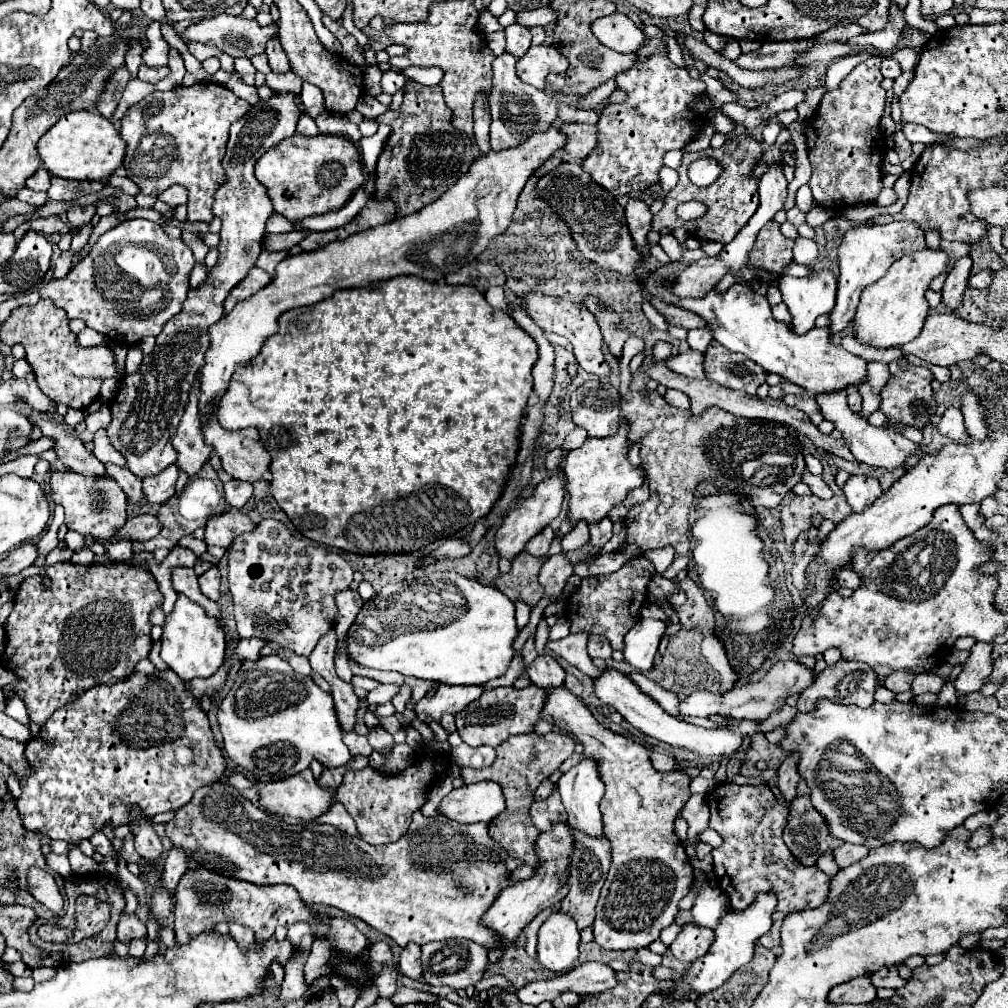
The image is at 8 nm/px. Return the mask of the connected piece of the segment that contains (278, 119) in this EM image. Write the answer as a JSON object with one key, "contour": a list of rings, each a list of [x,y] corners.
{"contour":[[[292,93],[272,95],[270,101],[262,101],[260,105],[252,107],[246,117],[232,123],[228,151],[222,161],[228,183],[224,183],[214,193],[212,207],[212,213],[222,219],[218,263],[208,271],[204,283],[200,283],[196,289],[190,289],[182,311],[164,325],[162,333],[156,337],[152,353],[144,355],[138,371],[132,375],[126,373],[120,379],[118,393],[110,401],[112,421],[106,427],[106,433],[110,437],[110,443],[126,457],[128,469],[140,479],[156,475],[168,465],[176,463],[178,453],[174,453],[170,437],[174,437],[176,433],[176,427],[188,403],[190,387],[198,375],[198,369],[204,365],[206,347],[210,347],[208,329],[224,315],[224,297],[254,267],[262,251],[264,225],[274,213],[266,187],[254,177],[254,163],[282,139],[292,137],[292,133],[296,131],[296,121],[300,117],[298,101],[300,99]]]}

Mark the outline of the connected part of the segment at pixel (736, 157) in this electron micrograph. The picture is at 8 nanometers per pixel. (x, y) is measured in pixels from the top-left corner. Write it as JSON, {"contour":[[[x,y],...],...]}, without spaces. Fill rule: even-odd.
{"contour":[[[740,135],[730,139],[728,143],[724,143],[724,147],[720,149],[712,149],[708,147],[706,151],[700,153],[688,153],[682,159],[682,167],[678,169],[680,173],[680,181],[678,185],[666,195],[664,199],[664,207],[652,217],[652,229],[654,231],[662,231],[666,229],[674,229],[674,227],[684,227],[692,237],[700,239],[700,241],[718,241],[718,243],[726,243],[734,239],[734,233],[738,233],[738,229],[742,229],[742,225],[746,225],[746,221],[754,215],[754,211],[758,209],[758,179],[752,177],[752,169],[758,161],[762,153],[762,145],[752,137],[752,135]],[[700,157],[712,157],[722,165],[722,173],[720,177],[708,185],[708,187],[696,187],[688,181],[686,169],[690,163],[694,163]],[[682,201],[702,201],[708,205],[708,211],[704,217],[694,219],[694,221],[680,221],[676,217],[676,203]]]}

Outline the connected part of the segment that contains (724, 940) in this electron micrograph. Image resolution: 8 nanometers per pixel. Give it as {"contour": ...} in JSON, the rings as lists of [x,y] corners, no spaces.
{"contour":[[[762,893],[758,895],[746,909],[744,913],[732,913],[728,911],[726,915],[722,915],[722,919],[718,921],[718,925],[714,927],[714,943],[710,947],[710,951],[700,957],[696,963],[690,965],[690,969],[682,975],[682,981],[676,981],[676,991],[672,995],[676,995],[676,999],[680,997],[688,997],[688,989],[702,993],[708,993],[716,987],[720,987],[738,967],[746,965],[756,949],[756,941],[768,933],[770,925],[772,925],[772,913],[776,909],[776,897],[774,893]]]}

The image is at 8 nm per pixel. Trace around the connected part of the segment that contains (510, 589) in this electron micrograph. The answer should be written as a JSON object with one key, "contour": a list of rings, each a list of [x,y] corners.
{"contour":[[[526,551],[518,553],[518,557],[512,561],[510,573],[502,573],[492,585],[512,601],[524,601],[526,605],[534,607],[542,599],[542,585],[538,585],[538,571],[542,563],[544,559],[532,557]]]}

